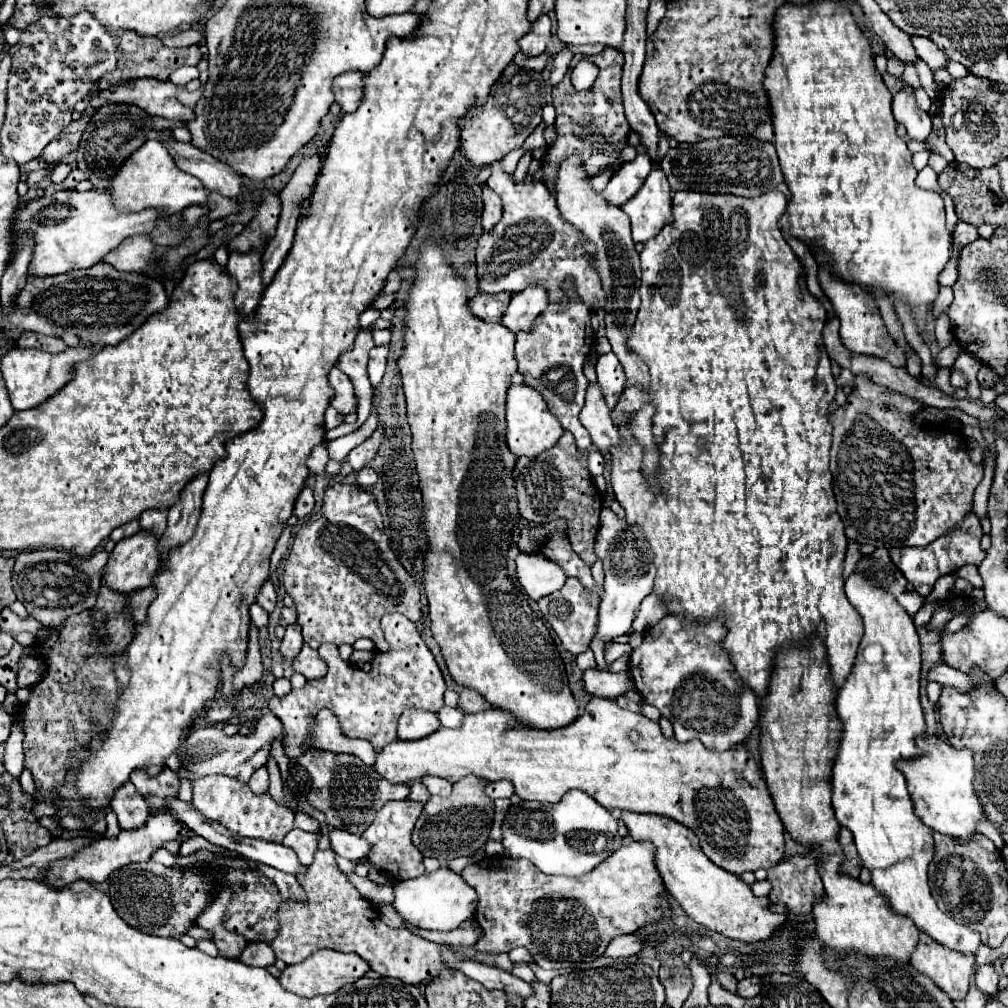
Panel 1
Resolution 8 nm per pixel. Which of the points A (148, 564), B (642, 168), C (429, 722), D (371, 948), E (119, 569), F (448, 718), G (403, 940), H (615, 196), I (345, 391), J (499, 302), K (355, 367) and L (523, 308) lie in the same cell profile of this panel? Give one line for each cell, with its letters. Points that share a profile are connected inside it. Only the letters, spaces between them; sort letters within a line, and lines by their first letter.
A E
B H
C
D G
F
I
J
K
L

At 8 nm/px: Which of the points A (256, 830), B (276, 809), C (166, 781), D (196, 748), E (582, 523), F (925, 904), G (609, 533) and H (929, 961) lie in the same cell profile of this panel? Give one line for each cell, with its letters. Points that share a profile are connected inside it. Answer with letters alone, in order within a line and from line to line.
A B
C
D
E
F
G
H

